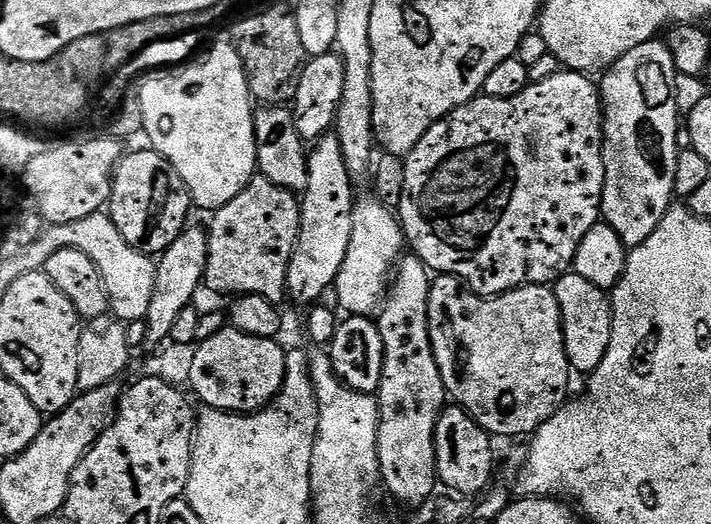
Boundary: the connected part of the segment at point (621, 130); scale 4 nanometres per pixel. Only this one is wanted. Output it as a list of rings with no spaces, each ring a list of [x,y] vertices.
[[[649,42],[622,54],[598,84],[604,113],[604,193],[600,215],[629,250],[658,230],[658,222],[674,204],[676,135],[682,123],[682,113],[676,105],[677,75],[667,43]]]

